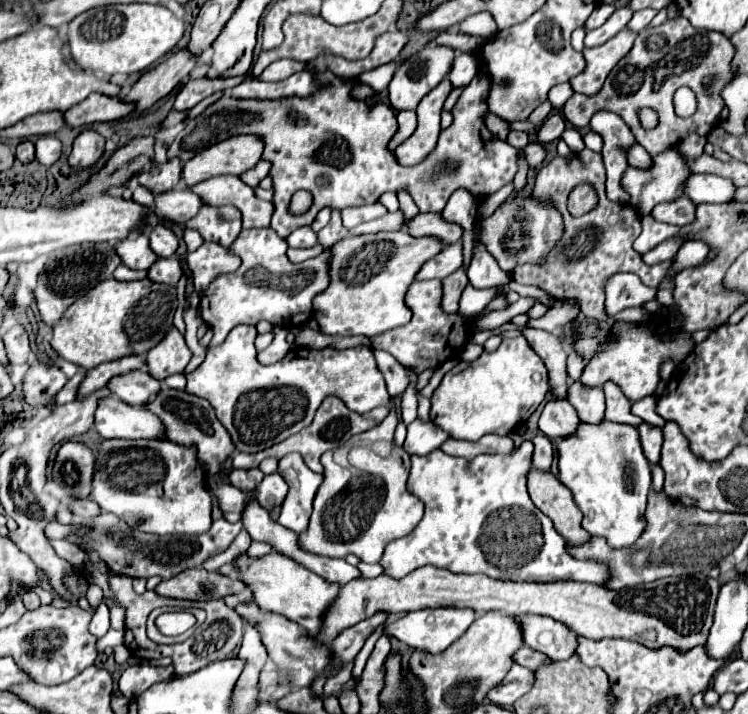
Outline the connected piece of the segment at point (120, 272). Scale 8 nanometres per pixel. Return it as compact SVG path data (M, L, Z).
M119 265L119 267L115 269L113 277L115 277L117 281L135 281L135 279L143 279L143 277L147 277L147 273L145 273L145 271L131 271L129 267Z

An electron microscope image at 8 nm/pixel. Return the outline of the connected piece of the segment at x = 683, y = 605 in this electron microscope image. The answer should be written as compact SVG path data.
M419 567L419 571L413 571L401 581L381 575L375 579L355 579L341 587L337 599L325 611L321 629L313 639L321 645L329 645L345 629L373 617L379 611L409 613L419 609L447 607L473 609L479 615L489 611L503 611L507 615L547 615L593 641L601 641L607 637L625 639L641 643L647 649L673 647L685 653L691 647L707 643L717 595L717 579L709 579L705 573L665 577L631 589L625 587L619 591L607 591L601 585L577 581L515 583L491 579L487 575L451 575L451 571L443 571L437 567Z

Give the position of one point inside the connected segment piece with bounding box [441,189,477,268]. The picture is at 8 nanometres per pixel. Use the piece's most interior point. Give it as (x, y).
(461, 208)

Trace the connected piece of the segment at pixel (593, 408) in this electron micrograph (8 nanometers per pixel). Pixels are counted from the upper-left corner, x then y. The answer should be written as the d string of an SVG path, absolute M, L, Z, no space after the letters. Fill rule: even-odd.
M575 381L567 389L567 399L585 423L599 423L605 415L605 397L601 387L587 387L581 381Z

